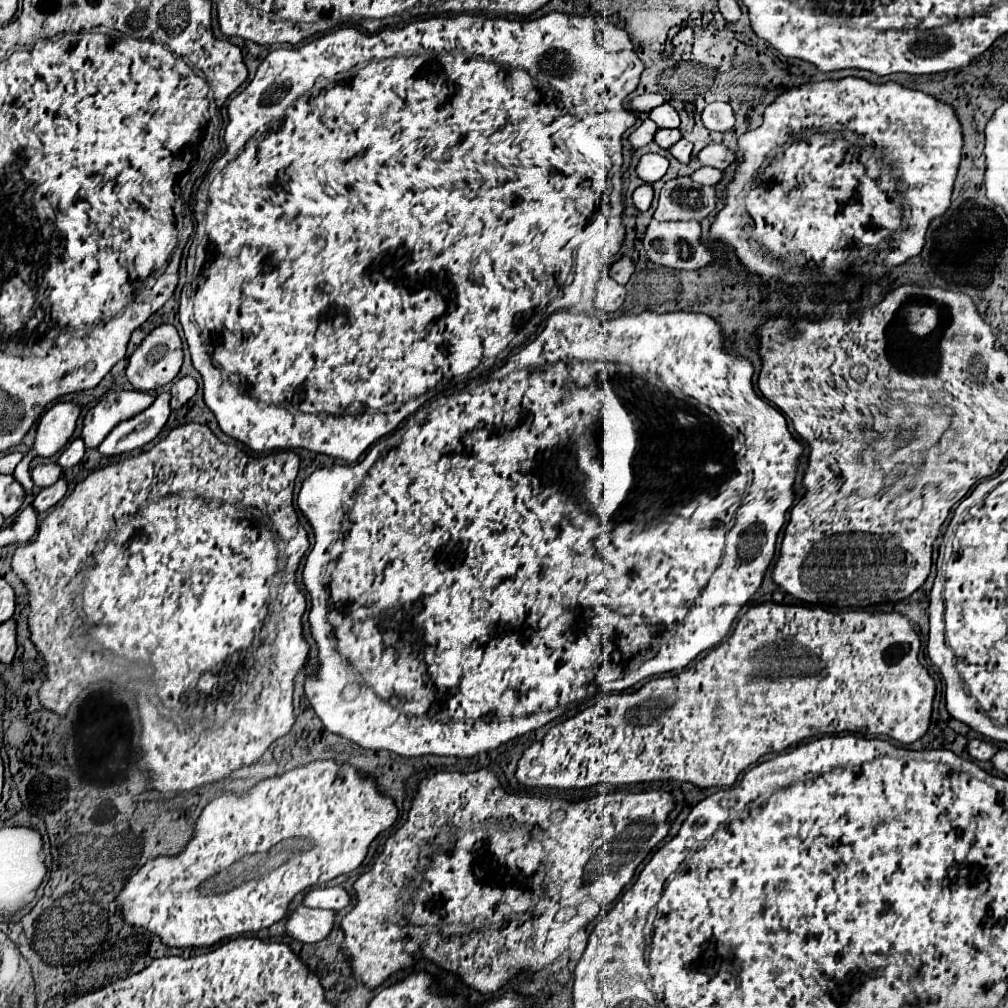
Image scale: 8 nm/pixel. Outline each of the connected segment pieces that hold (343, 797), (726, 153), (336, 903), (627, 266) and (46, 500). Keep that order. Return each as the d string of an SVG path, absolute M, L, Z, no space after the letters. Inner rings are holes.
M332 760L312 762L284 776L268 778L244 796L222 794L214 798L196 820L194 836L186 850L174 858L158 856L142 866L126 882L118 896L118 906L124 922L158 934L170 946L212 946L228 936L258 932L282 920L290 900L298 892L314 884L324 884L342 872L356 870L366 856L368 844L380 832L388 830L396 816L398 810L392 798L378 794L372 780L360 776L354 768L340 766Z
M710 144L706 146L700 154L698 154L700 164L704 166L712 166L718 170L726 170L734 160L736 160L736 152L726 148L724 144Z
M342 886L314 888L302 898L304 906L308 906L308 908L324 908L324 910L342 910L348 902L350 902L350 896Z
M620 258L618 262L614 262L612 266L610 266L610 270L608 270L608 274L618 282L618 284L626 284L628 280L630 280L630 276L632 276L632 272L634 272L634 262L630 260L630 258Z
M60 478L56 484L52 484L46 490L40 490L32 502L32 506L36 508L36 514L42 514L50 508L54 508L58 504L58 500L66 494L66 480Z

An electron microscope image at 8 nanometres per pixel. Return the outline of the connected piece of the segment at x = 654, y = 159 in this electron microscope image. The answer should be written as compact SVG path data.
M644 154L644 156L640 158L640 164L638 164L636 170L638 170L638 176L640 176L644 182L652 184L652 182L660 180L660 178L666 174L666 170L668 170L668 160L666 160L664 156L660 156L660 154Z

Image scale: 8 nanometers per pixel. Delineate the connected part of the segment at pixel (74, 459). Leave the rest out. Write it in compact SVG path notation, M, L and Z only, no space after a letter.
M76 438L76 440L72 440L72 442L64 448L64 452L62 452L60 458L56 460L56 464L58 464L60 468L64 468L64 470L66 470L66 468L72 468L72 466L76 466L76 464L82 460L84 452L86 452L86 448L84 448L82 440Z

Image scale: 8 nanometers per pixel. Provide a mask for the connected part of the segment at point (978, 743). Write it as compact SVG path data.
M980 738L968 740L968 746L966 746L966 752L968 752L974 760L990 760L996 750L998 750L998 748L996 748L992 742L986 742L986 740L980 740Z

